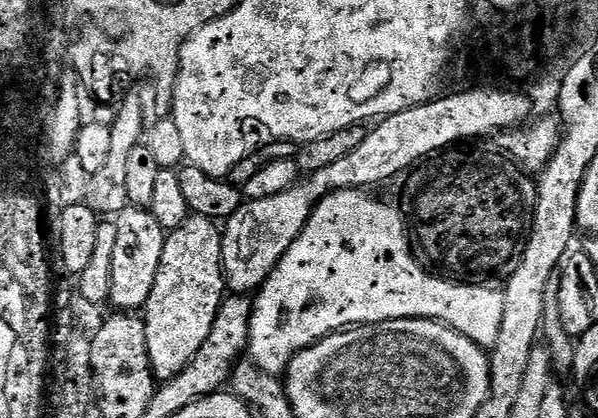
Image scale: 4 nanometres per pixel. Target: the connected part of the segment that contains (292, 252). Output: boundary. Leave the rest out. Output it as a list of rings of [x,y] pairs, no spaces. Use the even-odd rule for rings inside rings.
[[[362,189],[332,191],[325,195],[314,208],[300,237],[258,288],[250,319],[248,355],[269,375],[281,376],[305,347],[335,335],[337,331],[389,319],[434,319],[437,323],[447,323],[484,349],[493,348],[500,337],[500,321],[504,317],[502,291],[492,287],[494,285],[463,285],[431,273],[412,250],[403,212],[401,215],[396,208],[370,195],[373,194]]]

